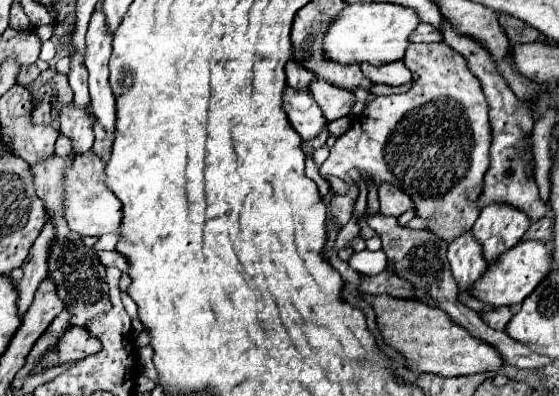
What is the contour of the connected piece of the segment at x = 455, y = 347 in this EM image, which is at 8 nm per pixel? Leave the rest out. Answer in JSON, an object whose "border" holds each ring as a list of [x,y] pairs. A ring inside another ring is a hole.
{"border":[[[364,294],[364,300],[368,300],[374,306],[376,322],[380,326],[384,340],[408,358],[408,366],[412,372],[430,372],[450,378],[462,374],[498,372],[504,368],[504,358],[492,344],[486,344],[484,340],[470,336],[470,332],[466,332],[466,328],[450,320],[450,316],[442,312],[442,308],[438,310],[436,306],[428,306],[422,300],[400,300],[386,294]]]}

